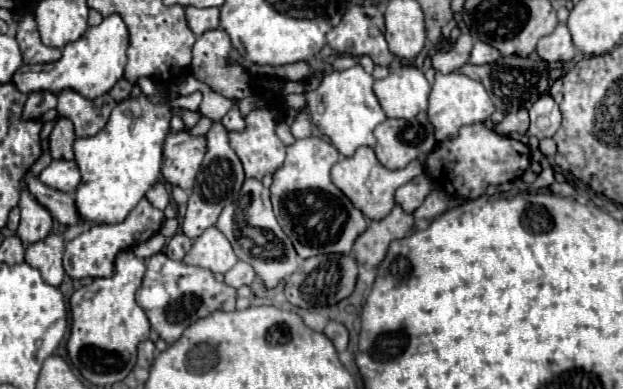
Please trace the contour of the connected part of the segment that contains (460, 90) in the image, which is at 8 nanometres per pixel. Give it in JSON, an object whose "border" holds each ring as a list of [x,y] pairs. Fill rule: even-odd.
{"border":[[[436,72],[436,80],[430,92],[430,106],[428,106],[428,118],[434,126],[436,140],[450,140],[458,136],[458,130],[462,126],[474,124],[474,122],[484,122],[492,116],[494,104],[490,102],[490,96],[486,94],[484,86],[464,74],[450,72],[450,74],[440,74]]]}

